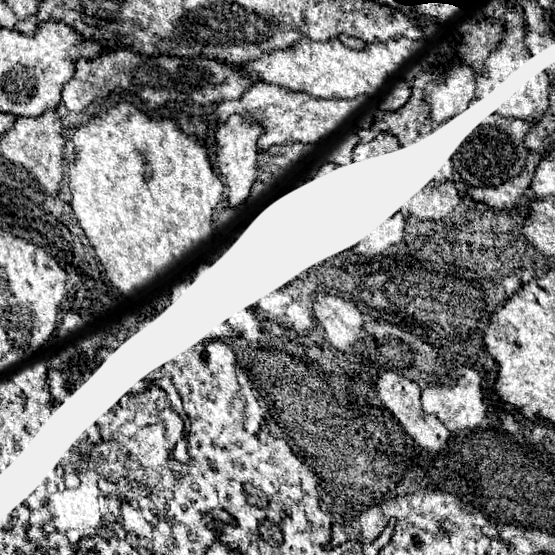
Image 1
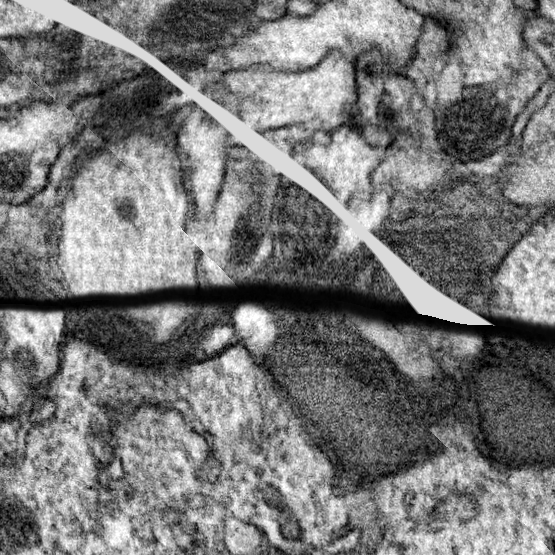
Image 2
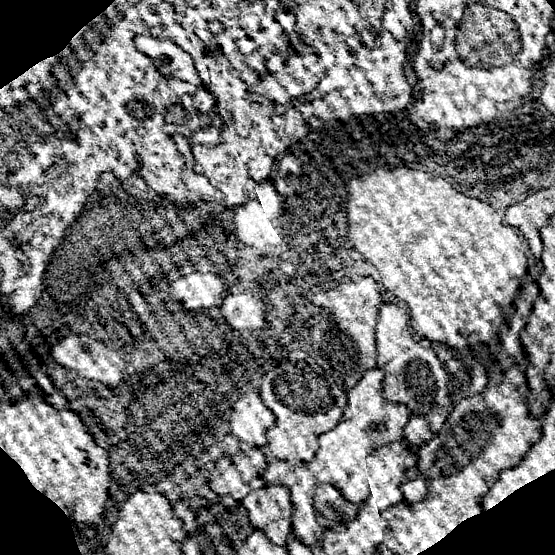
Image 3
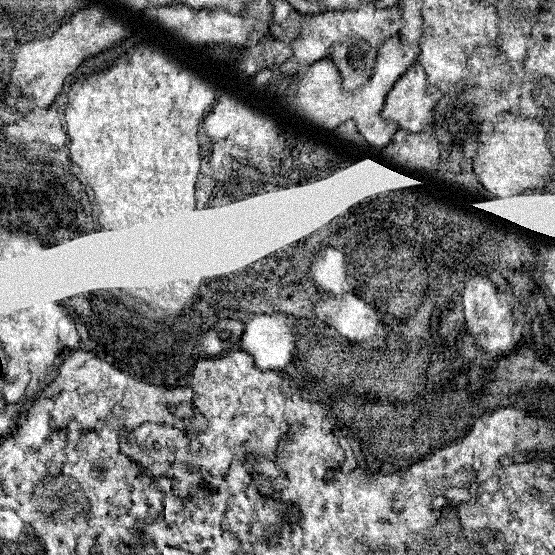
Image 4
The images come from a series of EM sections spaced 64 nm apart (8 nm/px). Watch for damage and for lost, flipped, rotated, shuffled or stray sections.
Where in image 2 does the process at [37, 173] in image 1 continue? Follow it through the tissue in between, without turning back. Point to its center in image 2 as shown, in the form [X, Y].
[22, 229]

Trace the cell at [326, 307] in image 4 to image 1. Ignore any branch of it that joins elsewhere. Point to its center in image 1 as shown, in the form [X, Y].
[404, 398]

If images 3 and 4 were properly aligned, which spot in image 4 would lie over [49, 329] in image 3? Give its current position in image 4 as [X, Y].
[499, 374]

